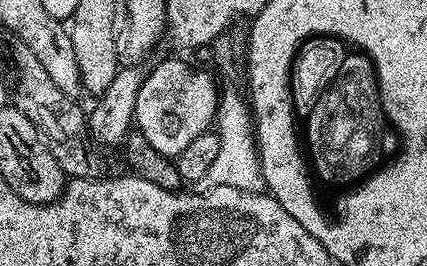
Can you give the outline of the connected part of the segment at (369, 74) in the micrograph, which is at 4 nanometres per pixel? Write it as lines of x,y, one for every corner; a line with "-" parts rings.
315,30
315,34
307,34
307,38
299,38
299,46
295,46
295,54
291,54
291,66
297,64
301,50
315,40
333,40
341,46
345,64
341,74
327,84
311,110
303,116
297,116
291,106
291,134
295,134
295,154
299,154
299,162
303,162
303,178
307,178
307,194
311,194
311,206
319,210
319,218
323,222
339,222
343,218
343,202
351,198
351,194
359,194
367,182
375,182
379,174
387,174
391,166
399,166
399,162
407,162
407,134
399,130
395,118
391,118
391,110
387,110
387,98
383,98
383,78
379,78
379,62
375,62
375,54
363,46
363,42
355,42
355,38
347,38
347,34
331,34
331,30

